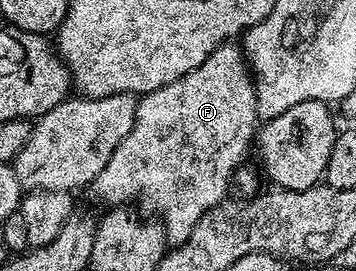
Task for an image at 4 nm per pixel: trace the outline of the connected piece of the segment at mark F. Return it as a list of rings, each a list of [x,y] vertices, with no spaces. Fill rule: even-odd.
[[[224,42],[200,68],[192,68],[180,80],[172,80],[172,84],[138,98],[132,132],[120,140],[116,152],[104,164],[104,172],[92,183],[92,191],[100,201],[107,202],[107,207],[136,204],[139,211],[157,216],[166,229],[167,243],[176,247],[192,236],[192,228],[196,228],[204,212],[219,206],[227,197],[226,189],[231,189],[234,172],[243,165],[242,157],[249,150],[251,153],[259,125],[254,80],[246,56],[241,45]]]

